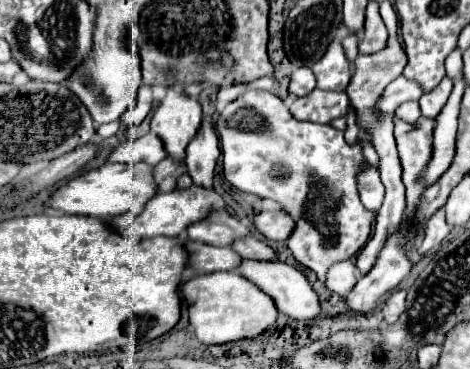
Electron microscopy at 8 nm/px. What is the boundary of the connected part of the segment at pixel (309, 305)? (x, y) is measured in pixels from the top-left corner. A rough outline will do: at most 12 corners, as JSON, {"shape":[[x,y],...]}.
{"shape":[[244,259],[240,275],[294,321],[320,317],[306,275],[286,263]]}

